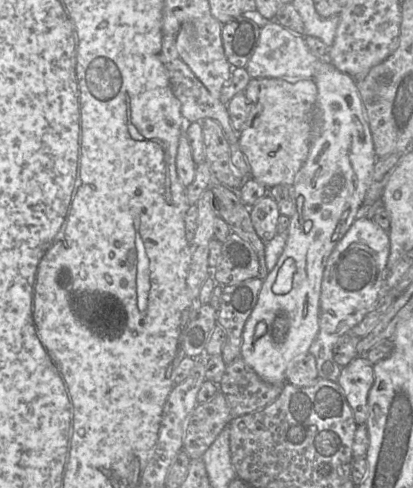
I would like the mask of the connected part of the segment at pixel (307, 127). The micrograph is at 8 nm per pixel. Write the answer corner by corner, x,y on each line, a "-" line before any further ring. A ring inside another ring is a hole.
262,77
250,79
244,90
248,102
248,118
244,129
239,133
239,145
250,166
251,177
255,178
266,187
272,187
276,184
293,185
296,174
305,163
311,144
315,138
315,117
317,109
318,89
313,78
293,78
293,77

